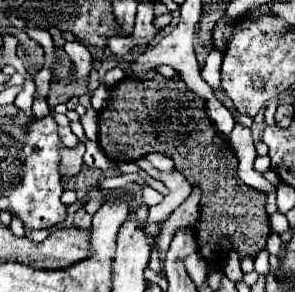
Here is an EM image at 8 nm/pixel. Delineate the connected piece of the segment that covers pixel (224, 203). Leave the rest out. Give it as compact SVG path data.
M155 75L153 79L125 77L113 87L107 119L113 121L113 129L99 131L99 143L103 139L111 141L111 147L103 147L107 159L125 163L137 161L149 151L159 151L175 161L175 169L183 173L193 187L201 189L201 211L193 231L197 237L197 253L207 265L221 269L231 251L237 251L241 261L245 257L257 257L257 253L265 249L271 233L265 193L239 179L237 157L229 141L215 131L205 101L197 97L179 75L171 79L163 75Z

